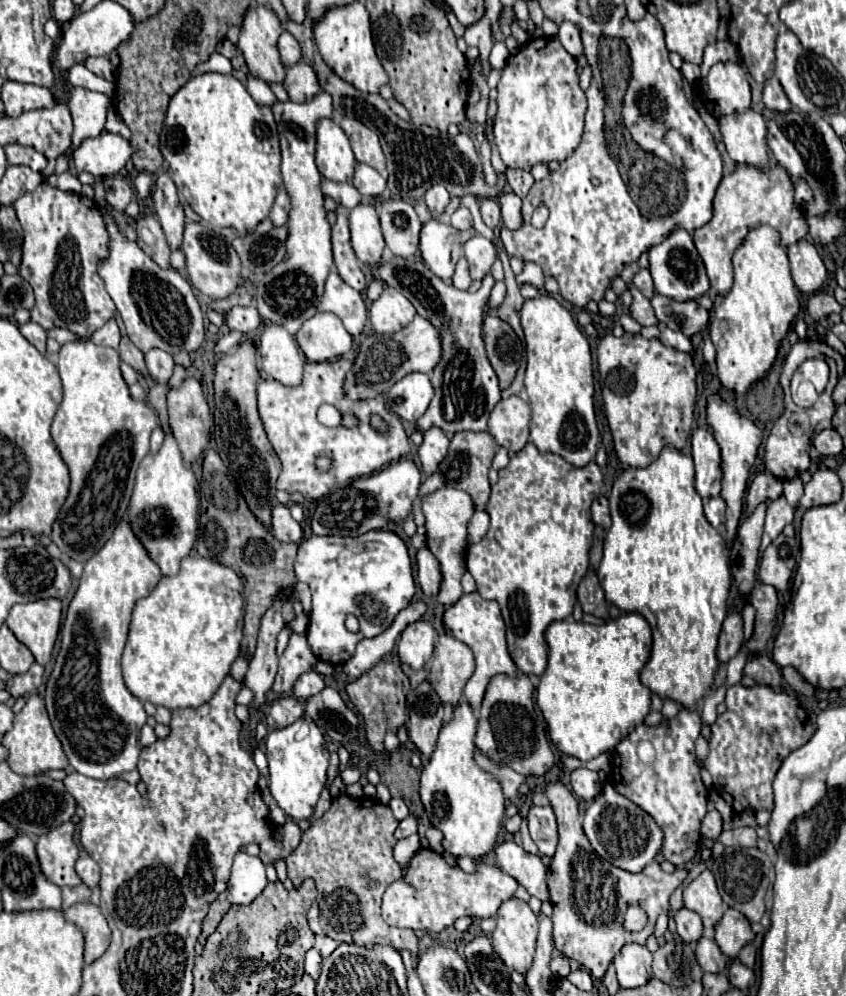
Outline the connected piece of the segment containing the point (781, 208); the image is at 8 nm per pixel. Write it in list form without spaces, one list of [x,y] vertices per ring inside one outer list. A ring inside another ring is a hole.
[[[775,161],[767,173],[761,173],[749,165],[739,165],[731,175],[723,177],[715,193],[713,219],[701,229],[695,229],[693,233],[693,241],[705,263],[713,295],[729,293],[729,287],[733,285],[733,267],[731,267],[733,251],[741,245],[741,239],[745,239],[745,235],[755,225],[771,225],[773,229],[777,229],[781,233],[783,247],[797,243],[809,233],[803,211],[793,203],[793,185],[789,181],[789,175]]]

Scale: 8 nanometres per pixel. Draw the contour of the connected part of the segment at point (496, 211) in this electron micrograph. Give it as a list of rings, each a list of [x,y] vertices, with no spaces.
[[[493,197],[481,199],[481,215],[483,215],[483,221],[491,229],[497,229],[501,225],[501,209],[499,209],[497,199],[493,199]]]

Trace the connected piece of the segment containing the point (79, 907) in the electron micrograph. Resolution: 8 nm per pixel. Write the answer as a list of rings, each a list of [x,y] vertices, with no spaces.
[[[85,901],[69,907],[65,911],[65,917],[71,923],[77,923],[77,927],[81,927],[85,935],[85,963],[89,965],[99,959],[111,943],[111,929],[101,909],[91,901]]]

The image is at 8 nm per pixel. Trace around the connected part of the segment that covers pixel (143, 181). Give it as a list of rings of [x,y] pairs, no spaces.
[[[139,172],[135,177],[132,177],[131,181],[137,189],[136,192],[139,193],[139,198],[146,199],[150,196],[153,185],[151,174]]]

